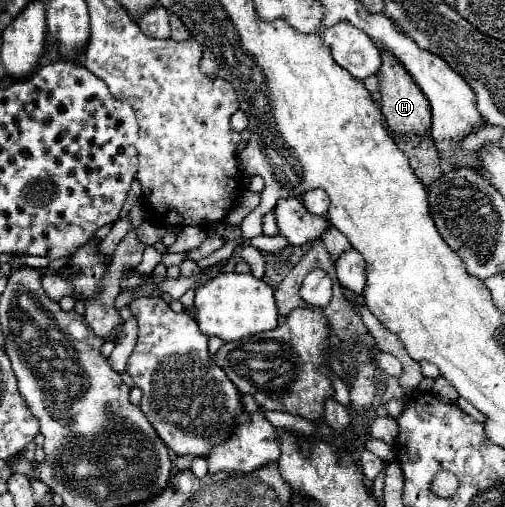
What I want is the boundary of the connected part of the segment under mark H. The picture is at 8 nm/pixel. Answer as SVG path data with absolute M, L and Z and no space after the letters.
M382 50L382 66L376 76L380 80L380 110L388 128L394 132L428 132L432 120L428 100L414 82L414 78L406 72L406 68L398 64L398 58L392 52Z

